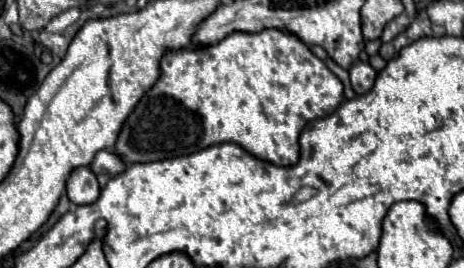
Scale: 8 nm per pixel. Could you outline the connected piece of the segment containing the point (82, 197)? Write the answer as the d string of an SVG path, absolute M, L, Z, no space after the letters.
M75 168L67 180L67 196L75 204L91 204L99 198L99 182L91 168Z

